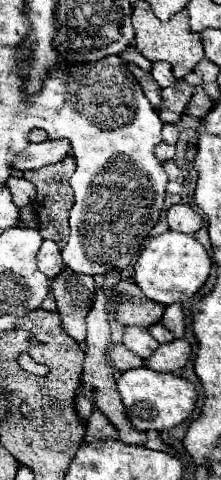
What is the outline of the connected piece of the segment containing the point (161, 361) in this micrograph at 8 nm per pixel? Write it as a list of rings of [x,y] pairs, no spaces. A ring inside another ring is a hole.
[[[174,340],[168,344],[160,344],[156,352],[146,360],[146,366],[156,372],[178,372],[190,356],[190,344],[182,340]]]

